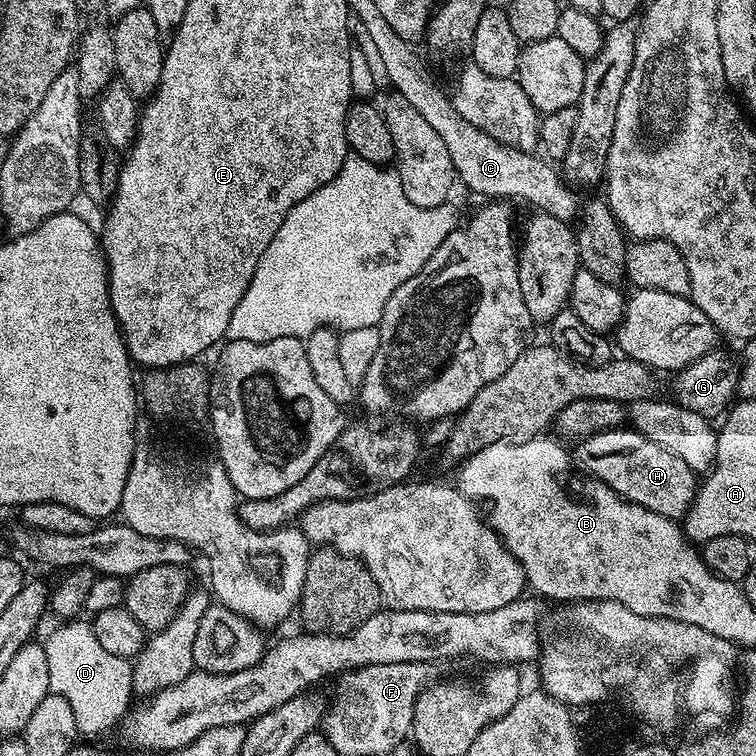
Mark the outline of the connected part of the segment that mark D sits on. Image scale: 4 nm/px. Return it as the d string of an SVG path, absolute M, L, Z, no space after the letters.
M72 618L61 628L56 628L43 641L45 664L49 671L49 686L55 695L70 702L74 710L74 722L77 733L92 734L114 729L124 719L125 713L133 703L132 665L125 657L110 654L94 638L91 623L83 619Z

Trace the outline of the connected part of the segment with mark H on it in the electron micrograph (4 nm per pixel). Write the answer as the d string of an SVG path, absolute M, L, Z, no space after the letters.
M628 426L611 428L585 436L574 448L574 464L593 480L600 480L624 500L654 510L677 522L683 521L692 508L698 487L697 473L678 454L670 454L658 442L650 442L641 432Z

